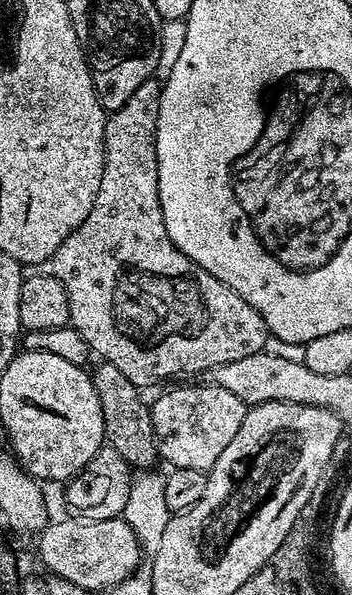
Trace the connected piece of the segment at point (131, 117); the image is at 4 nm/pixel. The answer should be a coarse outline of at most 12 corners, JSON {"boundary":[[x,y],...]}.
{"boundary":[[163,83],[107,117],[56,248],[69,325],[147,388],[261,354],[260,312],[164,228]]}

